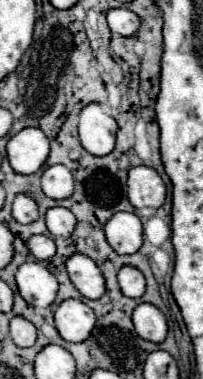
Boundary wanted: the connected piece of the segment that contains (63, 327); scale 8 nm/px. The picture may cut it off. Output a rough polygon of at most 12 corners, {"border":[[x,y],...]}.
{"border":[[74,298],[54,320],[68,342],[86,340],[96,324],[92,308]]}

